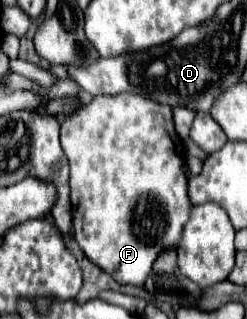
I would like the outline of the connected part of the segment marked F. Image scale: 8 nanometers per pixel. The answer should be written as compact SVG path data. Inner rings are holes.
M124 92L120 96L96 96L90 104L86 104L84 108L80 108L76 112L76 116L70 116L62 122L60 128L60 142L62 148L68 156L70 162L70 198L72 198L72 216L74 216L74 228L76 228L76 242L82 248L82 252L86 254L86 258L96 264L98 268L102 268L104 272L108 272L116 282L120 284L134 284L134 286L142 286L146 276L152 270L154 260L158 258L158 254L166 248L166 246L176 246L182 234L182 228L188 220L188 212L190 212L190 200L188 200L188 180L184 174L184 152L182 152L182 140L178 138L176 130L174 130L174 122L172 122L172 108L168 108L166 104L156 104L154 100L148 100L146 96L140 94L132 94L132 92Z

